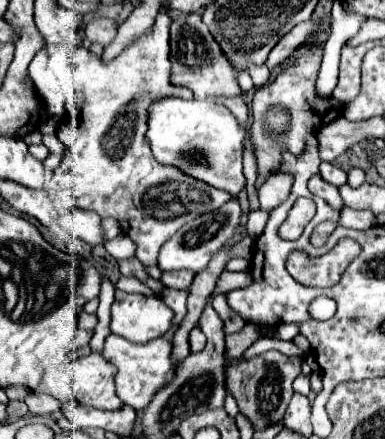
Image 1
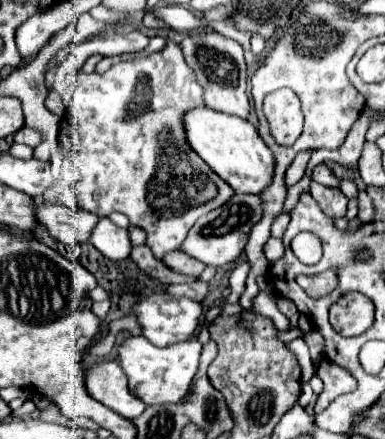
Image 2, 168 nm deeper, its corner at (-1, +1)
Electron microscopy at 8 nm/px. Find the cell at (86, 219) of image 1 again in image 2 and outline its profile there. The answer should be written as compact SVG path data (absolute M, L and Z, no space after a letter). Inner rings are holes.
M103 217L99 221L101 223L97 223L97 227L91 235L91 245L95 249L99 249L111 261L129 259L129 253L133 249L131 239L129 239L129 231L113 225L107 217Z

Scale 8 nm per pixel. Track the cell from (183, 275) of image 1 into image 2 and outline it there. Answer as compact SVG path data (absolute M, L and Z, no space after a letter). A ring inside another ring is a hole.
M175 249L175 251L169 251L165 257L163 257L163 263L179 273L185 273L185 275L191 275L191 277L199 277L203 273L203 269L207 267L205 263L189 257L187 253L181 253L181 249Z

